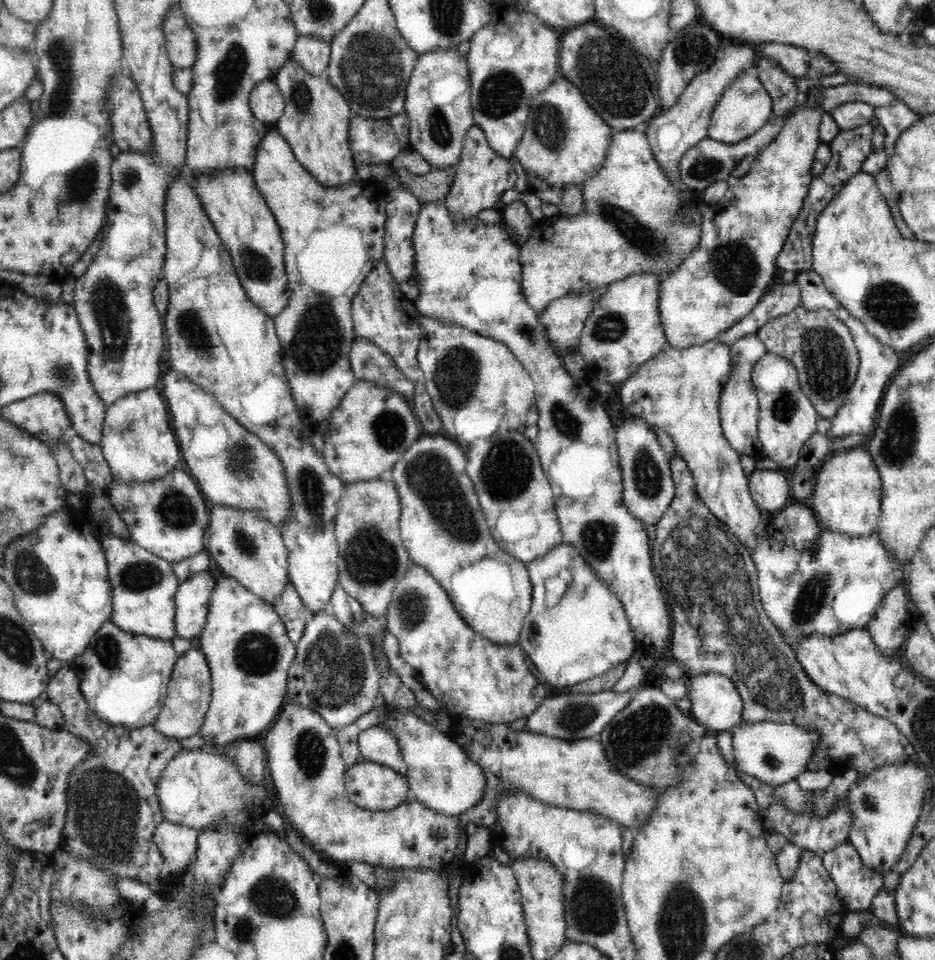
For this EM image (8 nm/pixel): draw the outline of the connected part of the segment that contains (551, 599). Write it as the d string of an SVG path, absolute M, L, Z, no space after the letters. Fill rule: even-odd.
M563 541L561 544L558 544L558 546L556 546L553 550L550 550L550 552L548 554L546 554L545 556L542 556L540 559L536 559L536 560L533 560L532 562L527 563L527 571L529 572L529 577L530 577L530 580L531 580L531 583L533 586L533 599L531 602L530 613L526 616L526 619L524 620L524 624L523 624L523 627L521 630L521 635L519 638L519 645L522 647L522 650L525 652L525 654L527 654L528 658L531 658L532 664L534 664L534 666L539 670L539 676L544 677L544 682L549 682L550 684L552 684L552 686L555 686L555 687L572 689L572 688L574 688L575 685L579 685L582 682L586 682L586 680L590 680L590 678L594 678L594 676L601 676L604 672L608 672L608 670L610 670L610 668L614 668L614 666L618 666L618 664L622 664L622 662L627 662L628 659L633 656L633 654L635 653L635 651L638 648L637 648L637 644L635 641L634 631L632 631L632 627L630 625L629 619L627 618L624 605L622 605L622 603L618 600L618 598L616 598L616 596L613 596L612 591L610 591L610 589L608 589L608 585L606 585L606 583L604 583L604 581L602 581L602 590L600 590L598 597L594 598L594 584L592 584L592 586L590 586L590 580L594 580L594 578L598 578L598 575L596 575L596 571L594 571L594 569L590 568L590 566L588 566L588 564L586 564L586 561L584 559L582 559L580 552L576 551L576 548L573 548L573 546L570 545L568 542ZM576 560L582 560L582 592L580 592L580 594L578 594L578 598L566 598L566 590L567 590L568 586L572 586L572 584L574 584L574 580L576 580L576 578L574 578L574 576L576 576L576 574L578 574L578 572L576 572L576 568L578 568L578 570L580 570L580 566L578 566L578 562L576 562ZM564 568L572 568L572 574L574 574L574 576L570 576L570 575L566 575L566 574L561 575L560 572L562 572L562 570L564 570Z

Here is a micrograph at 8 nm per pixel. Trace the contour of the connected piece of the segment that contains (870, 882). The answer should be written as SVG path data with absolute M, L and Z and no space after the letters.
M850 842L821 855L842 906L849 912L868 911L874 895L885 883L886 874L870 870Z

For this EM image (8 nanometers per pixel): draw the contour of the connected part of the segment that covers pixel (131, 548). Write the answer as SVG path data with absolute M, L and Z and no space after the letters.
M112 531L101 537L98 540L106 556L113 598L110 622L132 634L166 640L175 638L175 594L180 582L172 563L155 556L135 542L119 538Z

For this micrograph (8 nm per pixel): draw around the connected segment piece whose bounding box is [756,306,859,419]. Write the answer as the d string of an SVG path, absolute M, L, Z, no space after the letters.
M800 306L784 316L770 320L756 333L765 344L767 352L784 357L795 366L802 392L813 402L819 416L828 419L834 418L840 410L843 400L847 397L849 388L856 380L859 367L858 351L846 324L836 318L829 310L816 309L811 311Z

